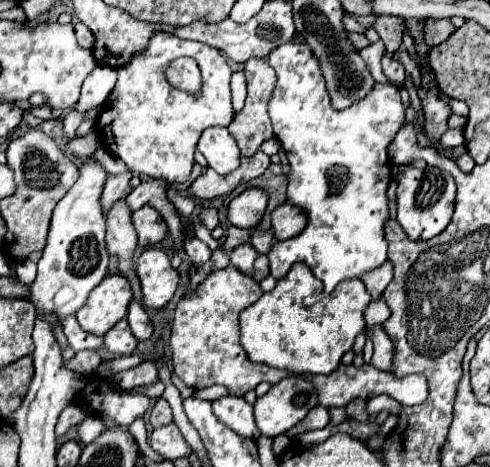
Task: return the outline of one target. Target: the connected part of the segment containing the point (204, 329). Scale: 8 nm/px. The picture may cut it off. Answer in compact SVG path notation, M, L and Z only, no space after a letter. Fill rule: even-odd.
M227 266L223 270L213 270L191 300L181 300L177 304L169 346L173 352L173 372L177 372L187 386L207 388L223 384L229 394L243 396L245 392L255 390L259 382L277 384L289 376L287 370L253 364L239 342L239 314L261 296L263 290L257 280L241 274L235 266Z

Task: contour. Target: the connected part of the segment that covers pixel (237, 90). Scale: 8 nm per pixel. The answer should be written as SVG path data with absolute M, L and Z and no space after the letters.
M233 72L230 80L232 105L235 113L242 110L247 96L247 83L243 72Z

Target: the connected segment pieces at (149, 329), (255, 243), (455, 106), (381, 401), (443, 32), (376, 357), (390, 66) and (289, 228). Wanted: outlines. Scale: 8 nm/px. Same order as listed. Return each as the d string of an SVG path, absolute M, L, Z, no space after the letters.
M131 302L129 304L129 314L127 314L127 322L131 326L131 332L135 334L137 340L147 340L153 334L153 324L151 324L151 316L147 314L147 310L139 304L139 302Z
M253 228L251 230L251 238L249 238L249 244L261 252L261 254L267 254L269 248L271 248L271 242L273 242L273 234L271 232L263 232L259 228Z
M439 91L439 95L441 98L444 98L448 104L450 105L452 111L454 114L457 114L459 116L467 117L469 114L469 107L467 104L463 101L453 99L449 96L447 96L443 91Z
M385 394L376 396L367 401L367 412L369 415L377 415L383 410L389 410L391 414L399 414L399 410L403 410L403 406L401 406L401 402Z
M425 20L425 42L427 42L427 46L441 44L453 30L455 30L455 26L447 20Z
M377 324L371 328L369 338L373 342L373 360L371 366L377 366L381 370L391 370L391 362L395 358L395 346L389 338L389 334L385 334L383 326Z
M384 55L381 60L383 74L391 80L391 84L401 86L405 82L405 68L399 60L388 60L384 62Z
M283 202L271 212L271 226L277 240L287 240L297 236L307 224L307 216L301 208L293 206L291 202Z

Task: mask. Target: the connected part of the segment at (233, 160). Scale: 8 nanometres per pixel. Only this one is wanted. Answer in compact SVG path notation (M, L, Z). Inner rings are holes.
M207 128L197 148L217 174L229 174L239 166L239 148L227 128Z

